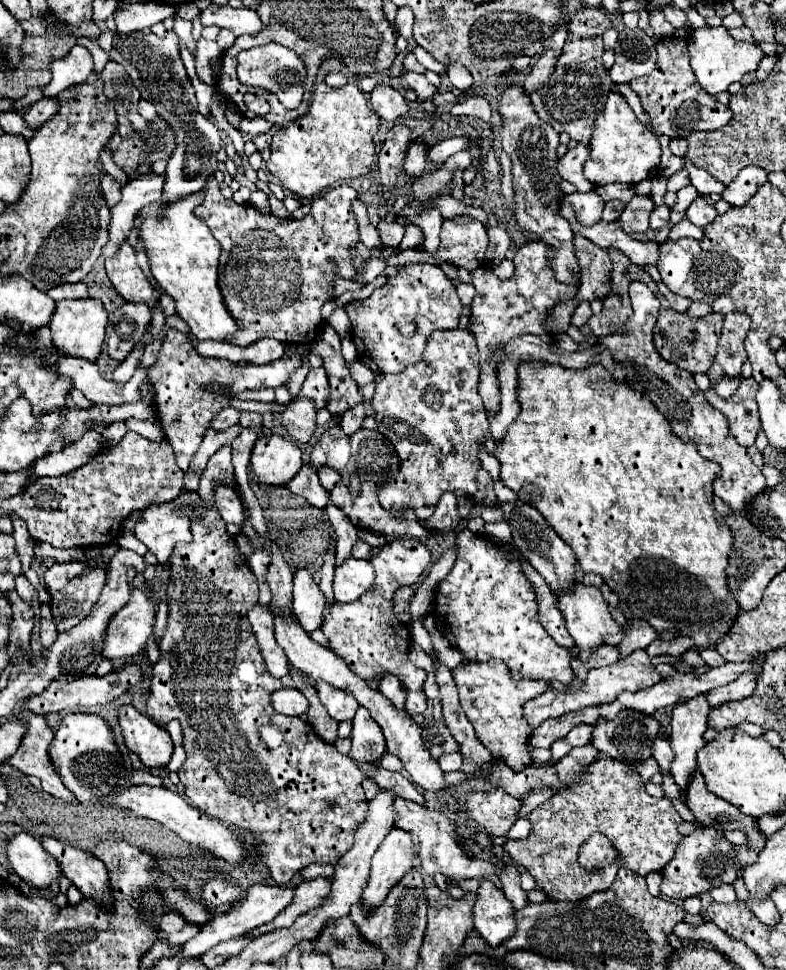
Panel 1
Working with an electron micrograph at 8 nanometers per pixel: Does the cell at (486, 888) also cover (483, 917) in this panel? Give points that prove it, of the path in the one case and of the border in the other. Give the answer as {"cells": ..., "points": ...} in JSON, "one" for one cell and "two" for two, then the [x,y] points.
{"cells":"one","points":[[490,903]]}

